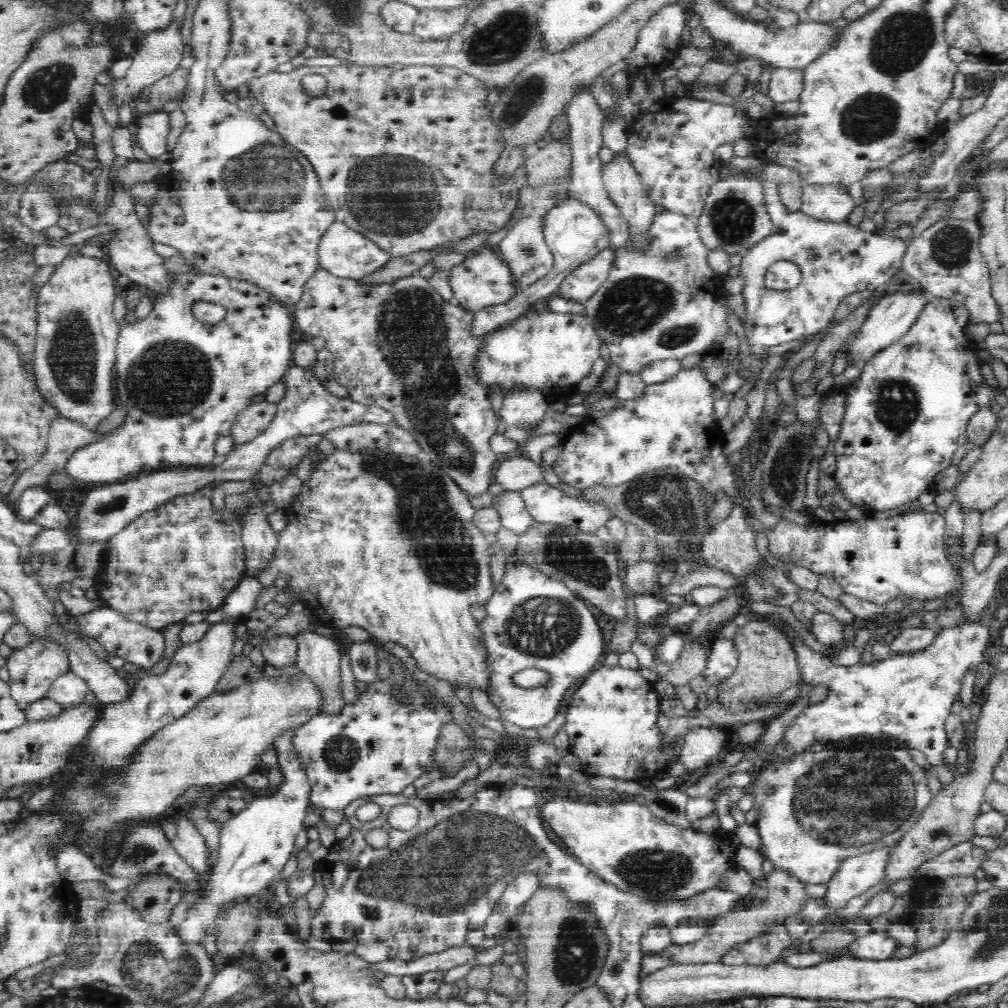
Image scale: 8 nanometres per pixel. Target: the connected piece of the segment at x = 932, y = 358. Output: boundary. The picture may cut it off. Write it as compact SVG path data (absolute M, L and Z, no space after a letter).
M933 298L908 334L868 358L860 375L844 386L846 412L834 441L833 453L837 461L832 476L838 496L852 506L868 508L868 516L892 510L914 511L910 504L914 504L924 492L934 490L938 472L948 468L953 463L955 451L969 442L966 434L968 420L996 393L983 382L980 374L982 360L969 347L972 340L964 331L968 322L970 315L962 303Z

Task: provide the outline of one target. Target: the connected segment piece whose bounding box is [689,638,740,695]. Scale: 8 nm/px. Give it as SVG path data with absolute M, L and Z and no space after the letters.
M718 638L710 644L710 648L710 660L706 670L689 681L693 692L697 695L705 692L716 682L730 678L740 666L740 653L736 649L734 640Z

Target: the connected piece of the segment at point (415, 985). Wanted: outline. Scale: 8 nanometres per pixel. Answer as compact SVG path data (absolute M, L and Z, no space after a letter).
M439 970L424 974L406 975L402 977L408 1000L438 999L438 990L446 984L446 971Z

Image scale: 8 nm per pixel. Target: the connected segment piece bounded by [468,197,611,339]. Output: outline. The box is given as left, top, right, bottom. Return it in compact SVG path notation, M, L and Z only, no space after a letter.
M566 197L562 201L556 202L552 208L548 208L546 214L540 220L540 229L542 229L544 243L546 243L548 251L552 254L553 268L543 278L534 280L532 284L529 284L520 295L515 296L509 303L477 312L472 318L470 328L468 328L470 338L480 339L486 336L488 332L502 326L504 322L514 320L514 318L520 316L522 310L526 310L538 298L550 297L554 291L561 288L565 279L572 275L576 268L590 262L600 254L599 252L611 246L610 233L602 225L602 221L598 219L596 212L577 199Z

